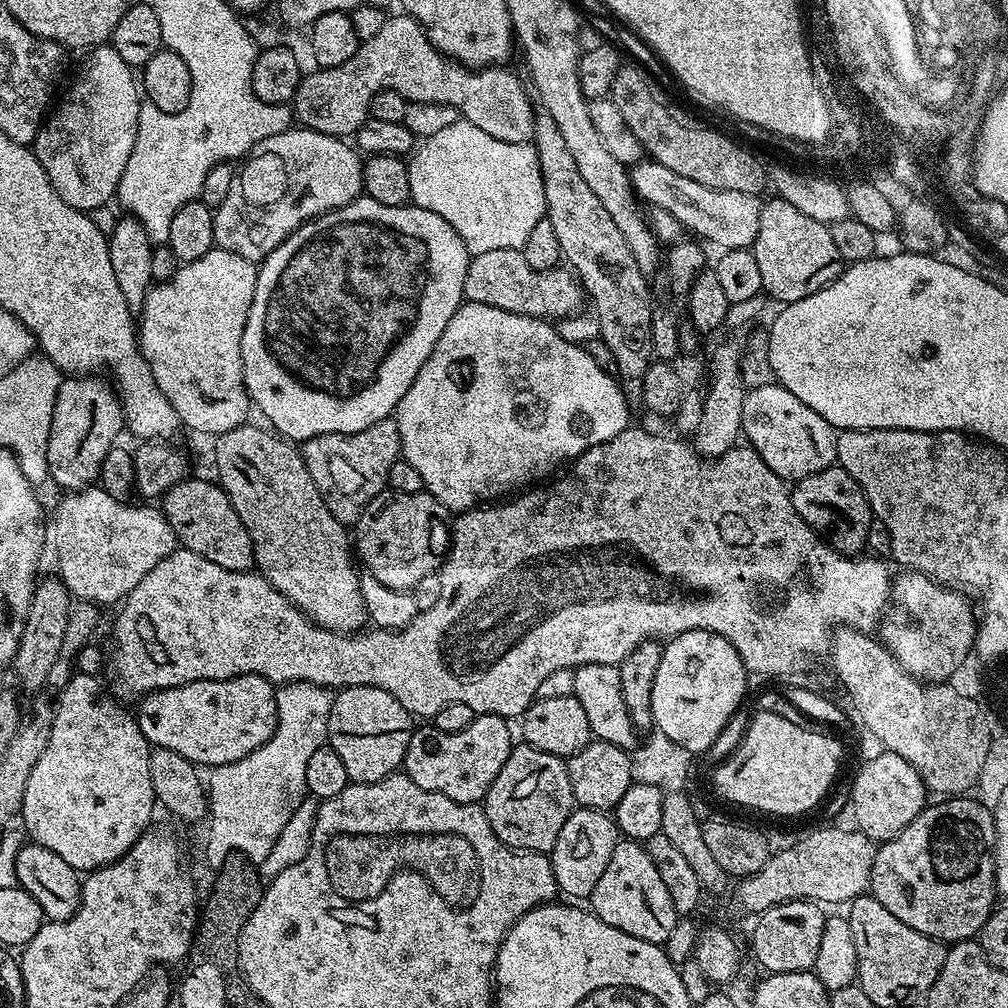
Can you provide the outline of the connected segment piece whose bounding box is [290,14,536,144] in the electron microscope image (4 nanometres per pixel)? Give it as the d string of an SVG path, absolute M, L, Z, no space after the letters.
M389 15L382 22L382 31L374 34L374 38L363 41L354 54L354 58L342 62L337 68L316 68L305 75L300 81L296 97L290 105L295 119L301 125L315 132L339 136L341 138L355 137L357 130L369 120L368 107L372 96L382 90L394 90L394 94L402 94L409 105L416 104L445 104L448 108L457 108L463 119L469 120L478 130L490 134L490 138L498 138L498 142L514 142L515 144L529 143L534 134L534 118L536 112L533 97L529 89L511 72L508 66L493 66L491 68L467 68L457 60L444 56L426 38L422 26L410 15Z

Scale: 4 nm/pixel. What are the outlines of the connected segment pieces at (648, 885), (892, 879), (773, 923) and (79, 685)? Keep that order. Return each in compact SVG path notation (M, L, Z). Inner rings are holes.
M627 838L614 846L610 863L592 891L590 908L606 926L614 926L614 930L622 930L622 934L661 946L666 944L678 919L670 890L666 890L666 882L662 882L662 874L658 874L658 866L650 862L650 854L643 843Z
M944 798L941 804L929 803L894 838L876 849L870 894L894 918L914 926L922 934L941 942L979 937L982 926L998 904L996 891L996 817L993 809L968 798Z
M809 899L790 900L774 905L755 917L756 925L752 928L752 956L765 969L765 973L790 974L791 972L811 972L814 958L818 958L818 945L822 939L825 909L819 903Z
M77 671L70 678L68 685L59 689L60 701L55 701L54 704L56 717L54 718L54 726L50 730L50 742L46 746L46 750L42 750L42 758L38 758L34 770L30 770L30 778L26 782L26 790L24 791L24 807L22 809L22 821L24 820L25 830L32 835L29 836L31 843L46 846L46 850L54 850L54 854L58 854L58 858L70 862L70 866L81 874L87 874L96 868L101 868L118 858L122 858L122 854L126 854L126 850L130 850L130 846L134 846L134 842L138 842L142 833L149 831L151 824L148 823L152 820L152 808L157 807L154 786L150 786L150 754L152 748L148 739L142 734L136 717L131 711L123 712L119 708L121 705L115 699L112 699L113 701L107 700L100 693L100 681L99 675L91 676L88 673Z

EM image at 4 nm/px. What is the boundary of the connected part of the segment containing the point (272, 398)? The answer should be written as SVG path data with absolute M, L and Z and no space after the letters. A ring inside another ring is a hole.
M361 194L354 202L338 210L305 222L258 264L254 302L242 330L240 347L240 369L244 372L244 385L255 411L257 408L269 420L267 423L289 442L303 442L322 434L349 436L374 426L374 422L389 419L395 413L398 402L402 402L406 390L410 390L414 378L418 378L418 370L422 370L426 358L430 358L438 338L442 338L446 322L450 322L450 318L454 318L460 309L469 259L469 250L458 230L454 230L446 218L438 218L434 210L422 210L411 202L402 206L382 206L382 202L374 202L374 198Z

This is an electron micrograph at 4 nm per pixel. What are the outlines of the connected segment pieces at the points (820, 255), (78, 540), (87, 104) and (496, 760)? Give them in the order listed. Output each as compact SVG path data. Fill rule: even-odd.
M771 199L761 203L758 232L751 249L762 273L764 292L780 300L781 305L793 304L834 282L844 271L846 262L834 247L827 224L806 218L790 202Z
M101 486L82 488L63 498L56 508L56 564L60 580L77 601L119 605L178 547L174 530L159 507L115 500Z
M111 43L97 44L87 56L85 72L73 82L64 101L60 105L57 103L51 115L40 125L40 133L34 141L34 151L42 162L42 170L46 170L50 178L52 188L58 190L62 202L74 206L82 213L92 214L95 213L95 208L102 207L108 199L111 201L115 197L122 170L126 170L126 162L130 162L134 138L138 138L142 92L138 87L137 73L126 62L122 62L118 50L114 50Z
M477 714L466 730L454 734L446 734L434 726L417 727L404 755L402 771L427 792L446 794L446 798L454 798L454 802L463 804L483 801L514 747L508 724L509 721L502 716Z

